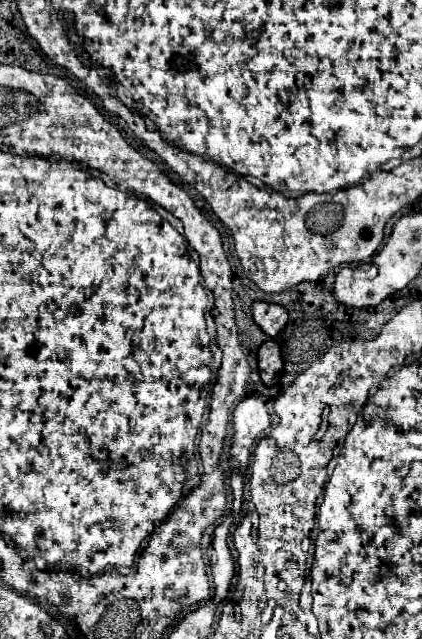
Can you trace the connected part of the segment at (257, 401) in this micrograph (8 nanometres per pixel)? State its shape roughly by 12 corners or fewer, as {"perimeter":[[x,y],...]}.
{"perimeter":[[247,397],[233,411],[231,467],[247,467],[271,415]]}

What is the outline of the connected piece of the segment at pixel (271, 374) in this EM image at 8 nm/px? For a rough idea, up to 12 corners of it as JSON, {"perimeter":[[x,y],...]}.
{"perimeter":[[277,341],[259,347],[261,381],[273,387],[283,373],[283,357]]}

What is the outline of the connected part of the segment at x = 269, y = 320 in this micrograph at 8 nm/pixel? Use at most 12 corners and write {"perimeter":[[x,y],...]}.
{"perimeter":[[255,301],[253,319],[269,337],[287,325],[281,305]]}

